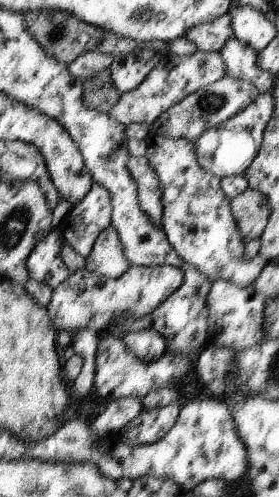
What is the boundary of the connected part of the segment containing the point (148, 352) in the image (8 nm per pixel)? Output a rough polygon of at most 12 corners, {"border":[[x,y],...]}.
{"border":[[155,330],[124,334],[126,346],[141,360],[157,361],[167,351]]}

